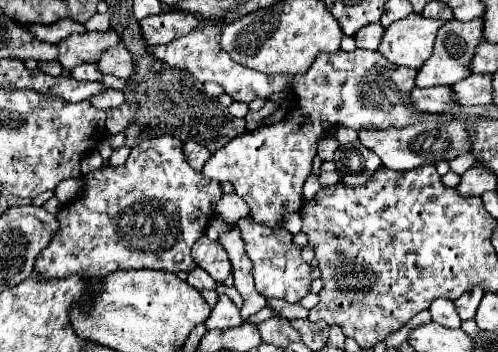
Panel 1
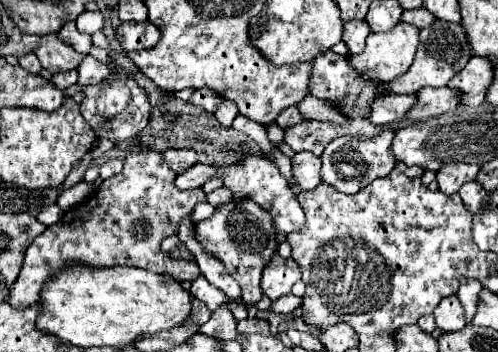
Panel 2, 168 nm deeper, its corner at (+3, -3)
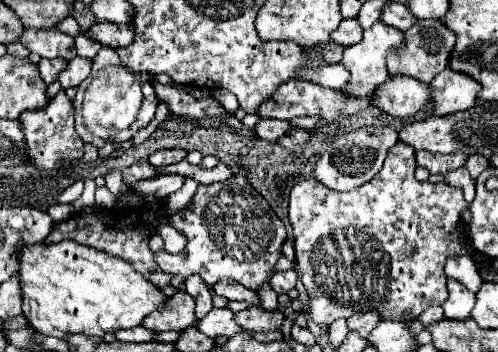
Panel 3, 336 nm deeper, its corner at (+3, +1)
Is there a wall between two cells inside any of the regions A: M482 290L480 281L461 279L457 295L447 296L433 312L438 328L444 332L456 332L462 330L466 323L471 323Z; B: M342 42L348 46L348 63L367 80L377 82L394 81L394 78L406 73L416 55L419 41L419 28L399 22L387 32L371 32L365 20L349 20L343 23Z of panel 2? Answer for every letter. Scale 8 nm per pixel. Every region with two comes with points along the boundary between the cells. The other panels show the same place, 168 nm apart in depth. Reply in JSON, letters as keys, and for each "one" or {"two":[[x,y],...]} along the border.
{"A":{"two":[[457,295],[456,297],[462,306],[466,322]]},"B":{"two":[[371,32],[365,38],[363,49],[349,55]]}}

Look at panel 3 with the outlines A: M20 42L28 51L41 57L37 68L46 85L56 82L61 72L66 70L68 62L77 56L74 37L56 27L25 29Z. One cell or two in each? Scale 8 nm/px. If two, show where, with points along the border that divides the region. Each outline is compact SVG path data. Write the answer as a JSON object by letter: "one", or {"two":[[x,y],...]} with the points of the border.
{"A":{"two":[[41,59],[61,58],[68,61]]}}

